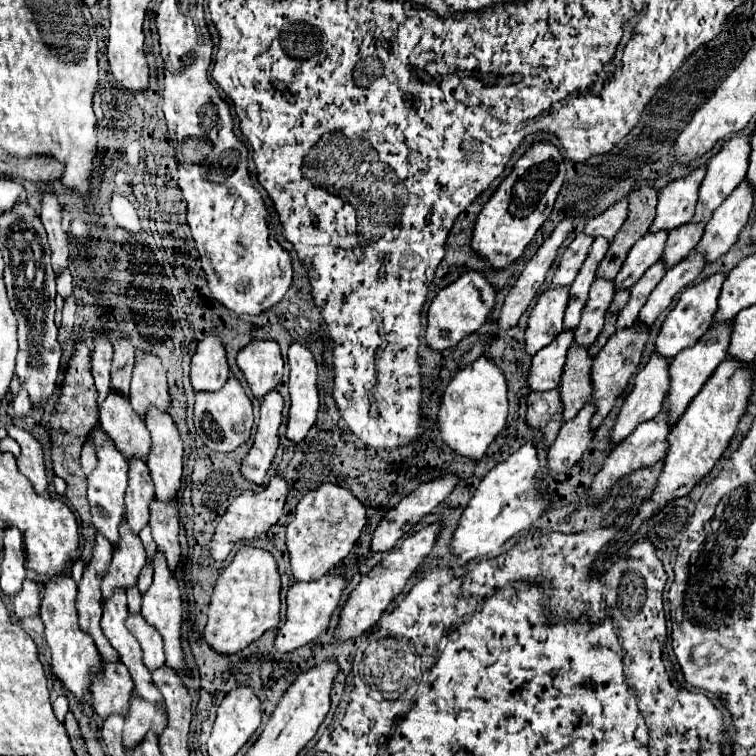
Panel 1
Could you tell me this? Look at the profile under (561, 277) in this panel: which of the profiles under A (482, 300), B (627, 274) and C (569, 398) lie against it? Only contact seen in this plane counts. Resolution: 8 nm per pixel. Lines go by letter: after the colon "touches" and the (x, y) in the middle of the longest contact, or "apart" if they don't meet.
A: apart
B: apart
C: apart

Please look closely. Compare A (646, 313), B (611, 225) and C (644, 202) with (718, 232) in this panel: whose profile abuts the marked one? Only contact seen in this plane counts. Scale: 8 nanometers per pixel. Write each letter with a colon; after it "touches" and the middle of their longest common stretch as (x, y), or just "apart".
A: touches (701, 254)
B: apart
C: apart

